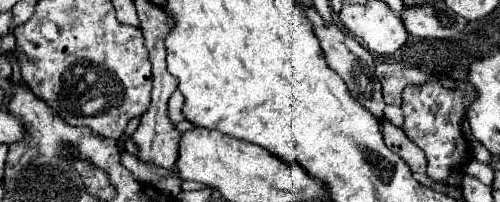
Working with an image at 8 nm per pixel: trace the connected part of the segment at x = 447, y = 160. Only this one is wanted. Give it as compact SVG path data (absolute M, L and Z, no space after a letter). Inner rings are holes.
M431 77L431 81L423 85L407 85L401 93L401 111L405 117L403 133L417 143L427 155L427 175L441 185L449 183L449 177L455 171L465 171L465 165L473 161L473 151L469 149L469 141L463 135L463 117L475 101L475 87L469 81L455 81L453 89L447 89L441 79Z

